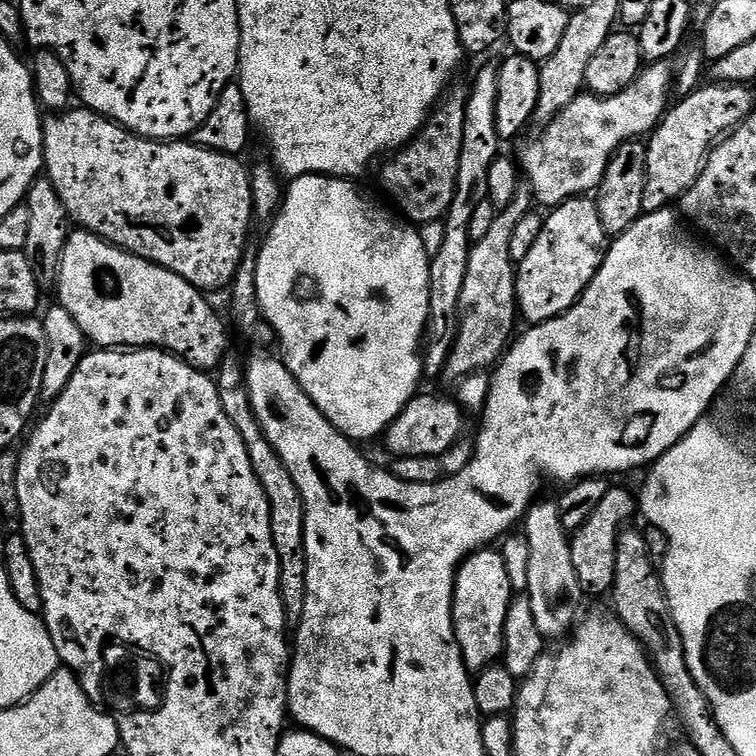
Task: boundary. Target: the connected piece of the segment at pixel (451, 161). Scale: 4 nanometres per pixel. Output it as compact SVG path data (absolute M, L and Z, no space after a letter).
M453 87L443 97L439 106L433 108L431 116L424 123L424 127L417 132L415 138L399 149L389 159L393 160L380 172L380 180L384 183L385 190L392 195L393 202L401 208L399 211L416 226L443 221L450 210L450 202L454 202L454 186L458 182L458 158L462 154L462 138L466 122L464 105L468 103L467 91L463 87L461 89L455 88Z

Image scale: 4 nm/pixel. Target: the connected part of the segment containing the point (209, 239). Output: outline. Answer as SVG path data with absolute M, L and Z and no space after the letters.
M72 106L65 111L48 114L45 117L42 120L44 126L43 171L46 173L47 180L54 186L54 190L58 190L58 198L62 198L62 206L66 206L69 221L73 225L79 226L85 232L93 232L101 240L107 240L108 243L115 244L117 248L122 248L125 252L132 252L152 264L157 264L174 274L178 274L183 280L190 282L205 293L212 294L215 288L227 289L231 285L241 262L246 259L244 247L248 244L248 227L254 224L252 178L249 169L247 167L244 169L243 159L227 156L214 150L206 150L191 142L147 140L145 136L137 136L135 132L128 131L116 121L83 106Z

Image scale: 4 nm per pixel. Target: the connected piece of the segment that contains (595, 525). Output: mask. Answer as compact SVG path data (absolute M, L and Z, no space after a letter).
M609 487L606 498L594 509L594 514L586 518L581 528L571 533L574 570L578 573L578 582L589 597L611 593L614 574L614 562L618 558L618 538L629 527L628 519L638 512L638 500L624 488Z

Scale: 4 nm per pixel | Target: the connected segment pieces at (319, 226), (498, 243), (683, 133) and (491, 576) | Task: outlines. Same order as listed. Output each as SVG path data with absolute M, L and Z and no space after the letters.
M297 176L287 185L284 193L284 203L280 206L280 211L276 214L276 219L271 221L268 232L268 237L264 240L264 245L260 248L260 253L254 256L254 263L256 265L256 285L258 286L258 302L260 308L264 311L264 319L267 320L272 331L276 334L279 347L284 347L282 359L287 364L288 369L294 374L296 381L302 386L302 390L308 397L318 406L318 410L327 418L329 422L335 426L338 431L344 436L348 437L353 442L361 442L360 440L372 440L383 437L387 432L389 426L396 421L398 414L402 414L402 410L412 400L412 397L417 395L416 388L422 381L422 341L426 336L426 329L428 327L428 318L430 315L430 254L426 250L426 246L422 242L419 231L411 223L405 222L399 215L391 216L386 209L380 204L375 204L368 196L363 196L358 189L355 188L353 181L348 178L341 178L339 176Z
M521 186L518 194L514 194L514 202L497 211L494 227L481 240L473 243L470 262L466 262L466 282L462 282L460 328L456 331L456 342L444 367L443 379L459 382L466 376L491 369L509 347L513 339L512 327L518 321L517 265L510 258L510 238L514 235L518 222L522 222L522 218L533 211L533 208L532 189Z
M709 83L701 86L689 96L677 99L665 112L663 120L647 137L646 194L642 194L645 213L661 212L675 205L680 197L698 182L704 163L718 141L729 132L740 127L754 111L752 88L743 84Z
M493 550L472 553L456 569L456 589L452 595L452 621L462 650L470 666L487 666L501 659L504 650L506 614L514 599L508 564Z

